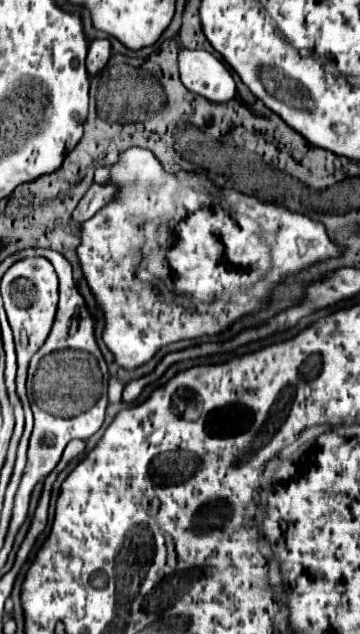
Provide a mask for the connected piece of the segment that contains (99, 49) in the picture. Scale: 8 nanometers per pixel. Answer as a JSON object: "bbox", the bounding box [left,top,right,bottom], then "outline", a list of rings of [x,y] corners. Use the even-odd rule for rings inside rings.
{"bbox":[87,40,111,76],"outline":[[[93,40],[89,44],[89,52],[87,52],[87,72],[91,76],[101,72],[105,68],[109,56],[111,56],[109,40]]]}

